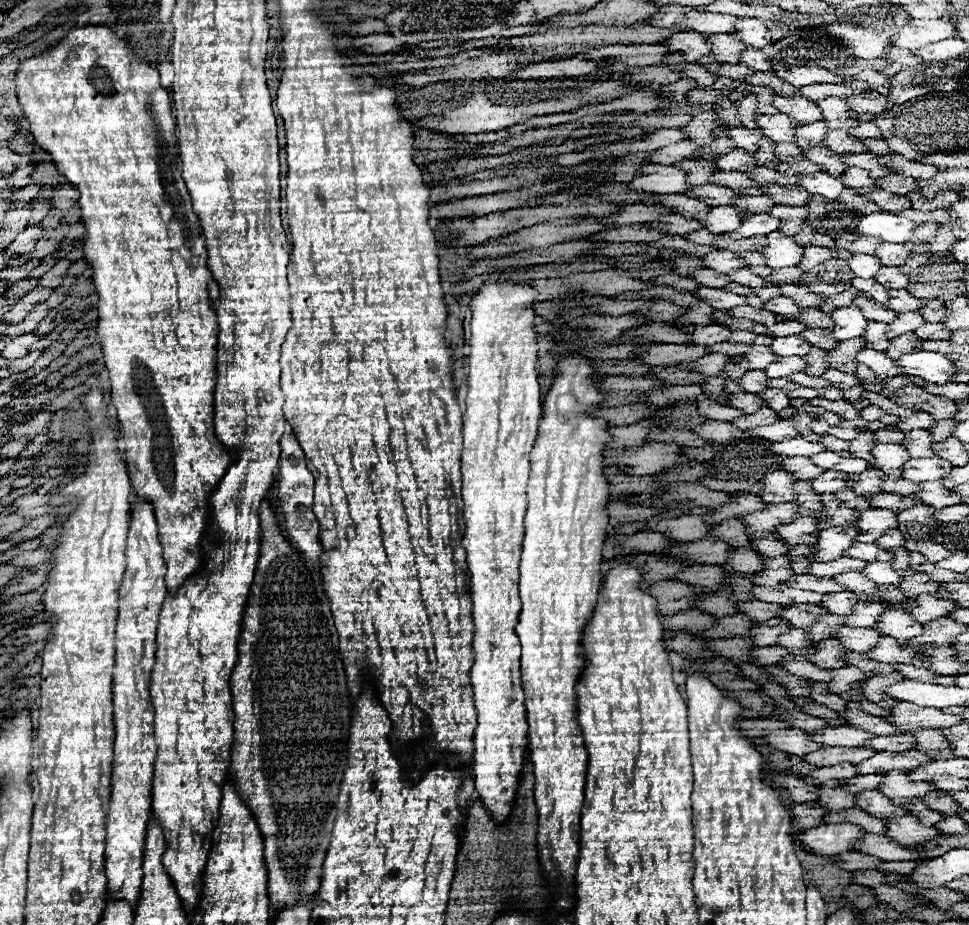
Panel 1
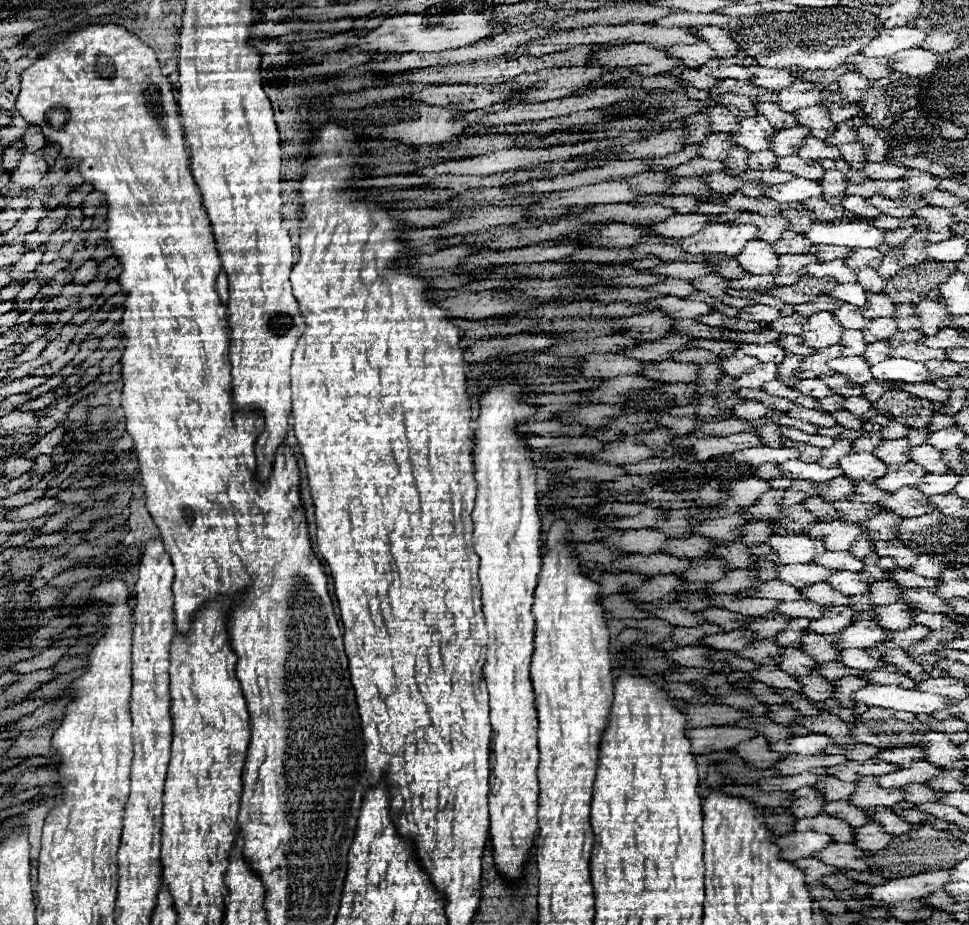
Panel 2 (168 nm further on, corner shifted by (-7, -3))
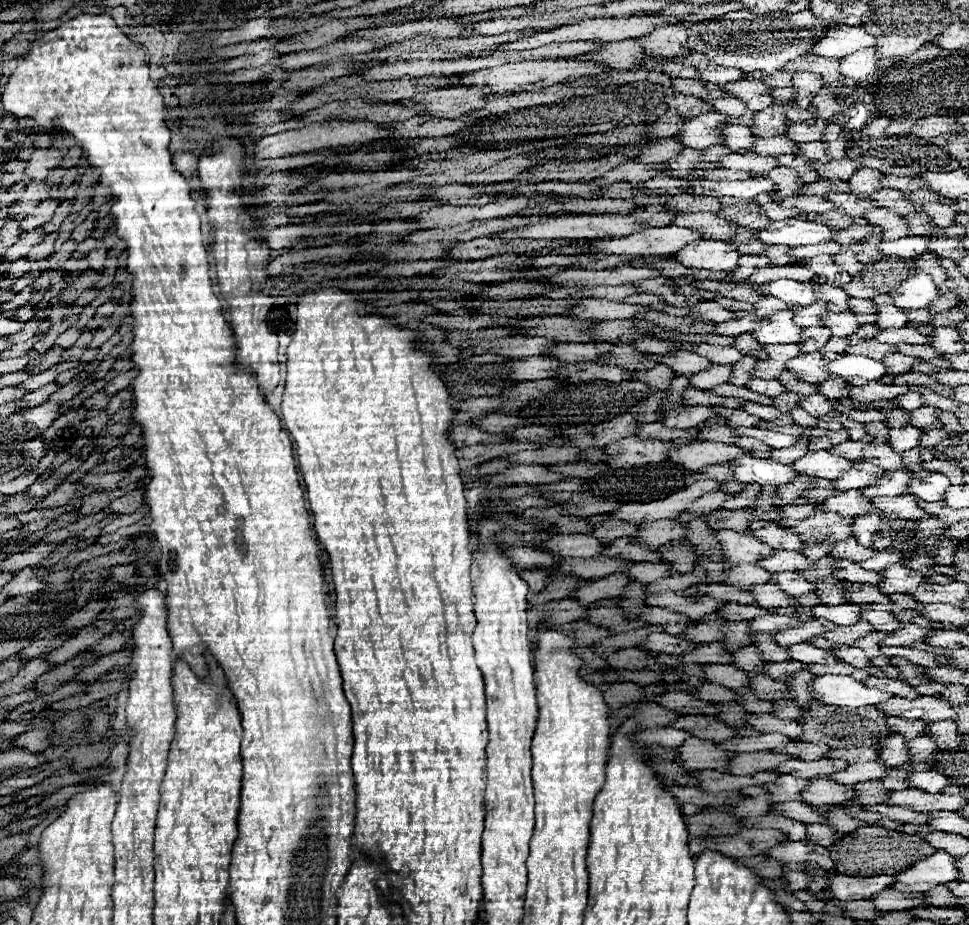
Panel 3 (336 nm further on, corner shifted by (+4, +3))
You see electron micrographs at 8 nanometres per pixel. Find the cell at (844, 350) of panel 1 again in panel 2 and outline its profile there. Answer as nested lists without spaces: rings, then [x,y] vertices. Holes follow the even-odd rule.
[[[831,346],[831,348],[823,348],[823,350],[817,350],[815,354],[807,356],[801,360],[795,376],[797,378],[817,378],[821,374],[829,374],[833,376],[835,372],[829,368],[829,360],[839,356],[839,346]]]

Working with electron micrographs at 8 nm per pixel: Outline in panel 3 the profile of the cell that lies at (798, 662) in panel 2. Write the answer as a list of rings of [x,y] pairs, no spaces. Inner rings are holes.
[[[748,644],[740,650],[734,652],[734,660],[732,660],[734,666],[750,672],[750,674],[756,674],[758,670],[762,670],[764,666],[764,660],[762,660],[762,652],[758,650],[756,644]]]

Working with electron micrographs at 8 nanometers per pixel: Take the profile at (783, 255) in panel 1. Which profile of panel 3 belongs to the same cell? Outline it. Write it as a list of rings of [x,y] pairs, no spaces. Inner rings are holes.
[[[696,240],[674,254],[688,268],[708,268],[708,270],[734,270],[740,260],[740,252],[732,242],[722,240]]]

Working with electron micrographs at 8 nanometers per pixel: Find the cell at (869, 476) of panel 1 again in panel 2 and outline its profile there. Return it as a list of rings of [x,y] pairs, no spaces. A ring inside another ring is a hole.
[[[837,476],[829,482],[821,483],[817,486],[817,496],[829,500],[829,502],[837,502],[837,500],[845,500],[855,488],[855,482],[851,482],[849,478]]]

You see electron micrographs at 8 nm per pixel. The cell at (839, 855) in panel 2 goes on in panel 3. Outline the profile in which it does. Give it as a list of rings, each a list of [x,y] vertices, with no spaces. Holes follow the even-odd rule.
[[[786,840],[778,846],[774,846],[768,856],[784,862],[784,864],[796,864],[796,862],[816,862],[824,870],[832,870],[834,862],[830,860],[830,850],[824,846],[816,846],[812,842],[792,842]]]

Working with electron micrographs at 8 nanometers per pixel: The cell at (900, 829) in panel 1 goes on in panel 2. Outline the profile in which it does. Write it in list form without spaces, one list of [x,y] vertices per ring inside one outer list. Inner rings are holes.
[[[867,822],[861,828],[855,828],[855,846],[861,850],[881,850],[883,846],[887,846],[893,836],[885,834],[883,828],[877,822]]]

